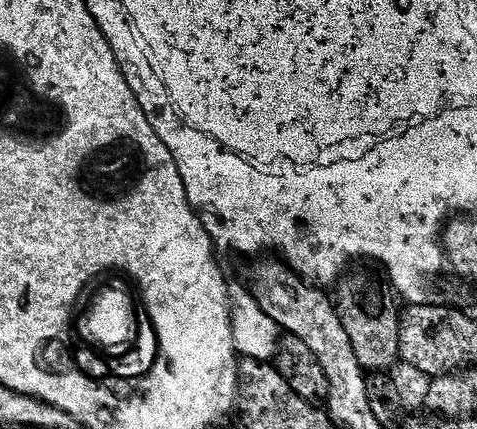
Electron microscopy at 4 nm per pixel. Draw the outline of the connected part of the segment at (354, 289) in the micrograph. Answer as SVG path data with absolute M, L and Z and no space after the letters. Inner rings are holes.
M346 273L336 285L335 305L337 315L351 340L355 360L366 372L385 372L398 361L398 340L400 309L393 304L394 295L384 294L381 286L369 274ZM393 297L393 298L392 298Z

